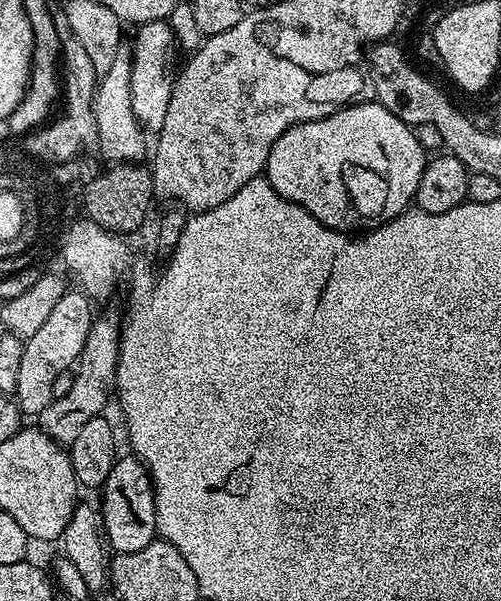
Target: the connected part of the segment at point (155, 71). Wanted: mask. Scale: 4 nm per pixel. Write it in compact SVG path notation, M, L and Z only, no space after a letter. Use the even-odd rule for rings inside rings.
M158 19L152 23L142 24L135 35L135 48L129 51L131 56L131 108L137 117L137 121L143 126L144 132L158 133L165 121L167 106L171 100L171 88L173 86L173 70L171 62L177 56L175 34L171 31L170 22Z

